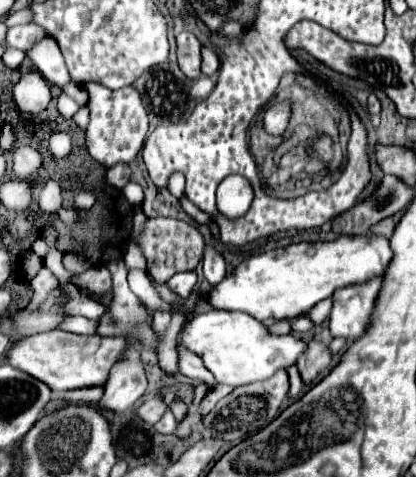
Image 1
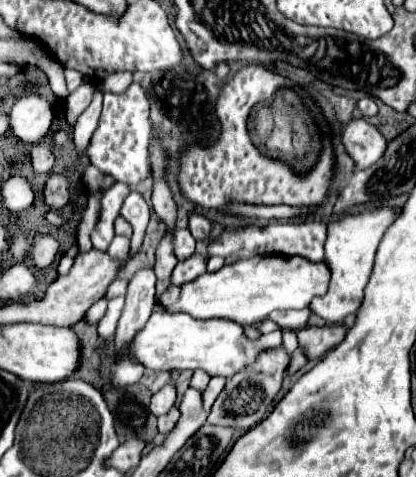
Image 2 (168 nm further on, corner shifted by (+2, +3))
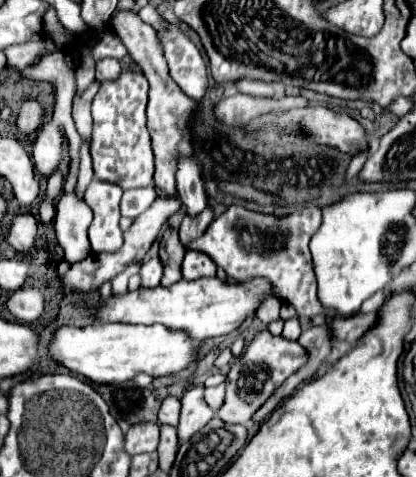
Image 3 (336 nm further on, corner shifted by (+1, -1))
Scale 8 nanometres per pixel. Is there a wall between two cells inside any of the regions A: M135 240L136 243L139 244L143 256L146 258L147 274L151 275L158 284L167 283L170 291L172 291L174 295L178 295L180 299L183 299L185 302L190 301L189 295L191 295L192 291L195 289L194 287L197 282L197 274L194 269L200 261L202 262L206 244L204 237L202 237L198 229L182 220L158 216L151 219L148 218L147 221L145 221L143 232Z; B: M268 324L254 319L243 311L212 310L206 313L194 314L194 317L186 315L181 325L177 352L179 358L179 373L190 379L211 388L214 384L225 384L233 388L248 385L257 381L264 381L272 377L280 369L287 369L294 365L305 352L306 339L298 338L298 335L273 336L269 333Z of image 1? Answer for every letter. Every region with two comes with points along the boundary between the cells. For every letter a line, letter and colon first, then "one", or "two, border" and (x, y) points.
A: two, border (193, 270), (176, 272), (167, 282)
B: two, border (178, 342), (191, 350), (201, 360), (201, 363), (216, 383)

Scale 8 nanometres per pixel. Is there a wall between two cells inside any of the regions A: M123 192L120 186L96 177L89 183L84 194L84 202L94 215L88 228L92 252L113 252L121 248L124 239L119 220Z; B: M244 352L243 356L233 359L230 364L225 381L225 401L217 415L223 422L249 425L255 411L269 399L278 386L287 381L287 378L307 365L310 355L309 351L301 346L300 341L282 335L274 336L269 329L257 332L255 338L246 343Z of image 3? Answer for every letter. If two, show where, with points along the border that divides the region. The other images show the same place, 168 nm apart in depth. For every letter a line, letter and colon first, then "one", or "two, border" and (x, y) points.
A: one
B: one

